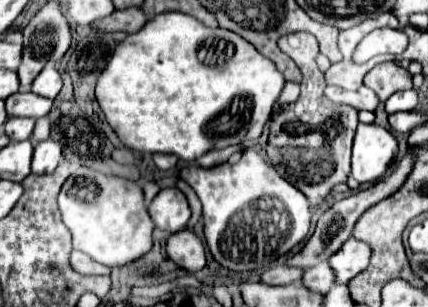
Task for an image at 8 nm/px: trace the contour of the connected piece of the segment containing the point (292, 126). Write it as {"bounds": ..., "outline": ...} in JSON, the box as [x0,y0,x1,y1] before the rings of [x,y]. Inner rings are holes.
{"bounds":[266,33,358,209],"outline":[[[290,33],[278,41],[278,47],[298,65],[302,71],[300,97],[290,105],[278,105],[270,117],[270,135],[266,153],[272,167],[290,181],[296,189],[302,189],[310,207],[316,209],[338,183],[346,183],[350,175],[350,149],[352,137],[358,127],[358,111],[350,105],[336,105],[324,97],[324,73],[316,67],[318,41],[310,33]],[[296,149],[320,151],[320,157],[294,157]]]}

